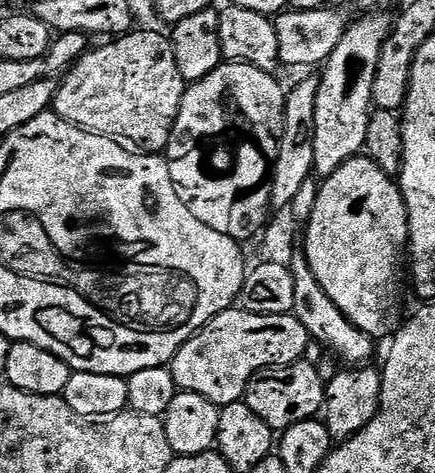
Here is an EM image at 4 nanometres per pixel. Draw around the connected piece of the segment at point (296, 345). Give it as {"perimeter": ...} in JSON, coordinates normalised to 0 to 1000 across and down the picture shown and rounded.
{"perimeter":[[[533,647],[520,660],[492,668],[464,698],[446,702],[416,732],[416,740],[407,740],[389,776],[409,827],[462,833],[462,841],[480,841],[480,850],[506,858],[545,854],[566,839],[568,818],[586,786],[683,767],[708,751],[706,727],[710,729],[710,712],[701,689],[692,689],[676,664],[602,668],[563,660],[556,649]]]}

